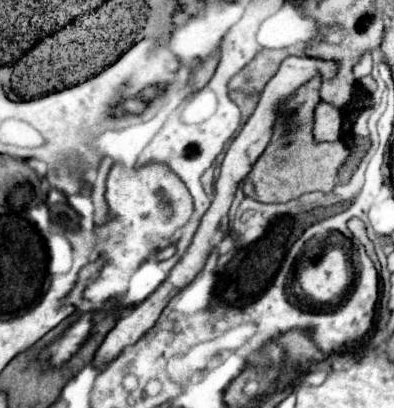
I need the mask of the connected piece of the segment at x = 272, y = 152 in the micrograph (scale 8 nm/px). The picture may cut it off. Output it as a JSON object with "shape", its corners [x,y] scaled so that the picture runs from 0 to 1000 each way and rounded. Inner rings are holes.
{"shape":[[[799,184],[708,257],[693,306],[693,336],[617,449],[617,468],[632,488],[662,498],[728,498],[774,473],[835,473],[850,458],[850,434],[886,385],[886,360],[871,346],[805,350],[794,341],[794,272],[815,248],[810,208],[815,189]]]}

